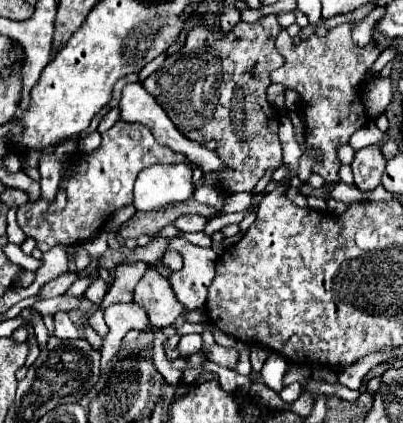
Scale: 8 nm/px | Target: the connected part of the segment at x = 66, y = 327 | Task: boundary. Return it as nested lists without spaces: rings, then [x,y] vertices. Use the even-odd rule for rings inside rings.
[[[60,311],[54,315],[54,323],[56,323],[56,329],[54,329],[54,337],[58,339],[78,339],[80,333],[78,333],[78,327],[70,321],[68,313]]]

